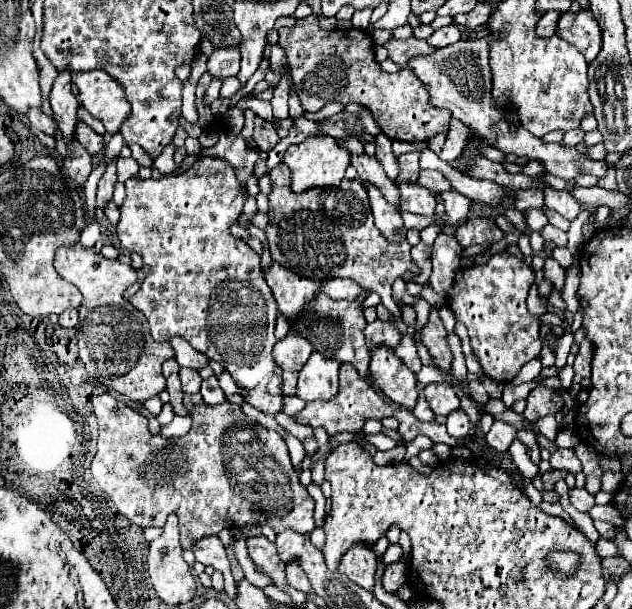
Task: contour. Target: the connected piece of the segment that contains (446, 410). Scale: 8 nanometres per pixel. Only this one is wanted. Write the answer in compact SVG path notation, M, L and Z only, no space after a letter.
M428 384L424 386L424 394L434 414L448 416L456 408L460 408L460 398L456 396L454 388L448 384Z

